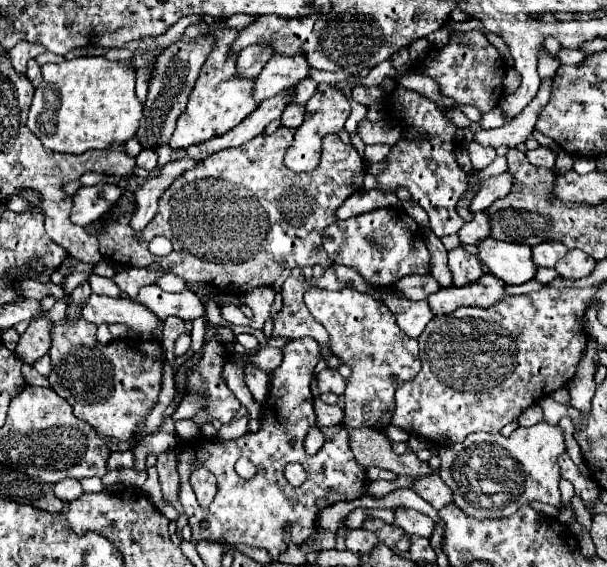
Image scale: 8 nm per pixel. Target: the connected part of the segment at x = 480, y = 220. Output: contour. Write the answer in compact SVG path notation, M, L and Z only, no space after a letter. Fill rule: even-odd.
M478 211L472 221L462 225L458 235L460 235L462 243L466 243L466 245L478 245L482 239L490 237L490 229L492 227L490 227L490 219L488 219L486 211Z

